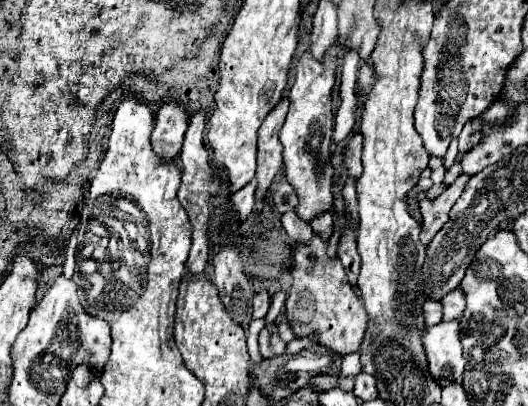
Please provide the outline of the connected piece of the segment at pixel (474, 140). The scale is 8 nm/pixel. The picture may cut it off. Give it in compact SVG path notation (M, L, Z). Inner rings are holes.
M480 118L468 120L466 126L464 126L464 130L462 130L460 136L458 136L458 148L460 148L460 150L470 150L470 148L474 148L474 146L478 144L478 140L480 140L480 128L482 128Z

